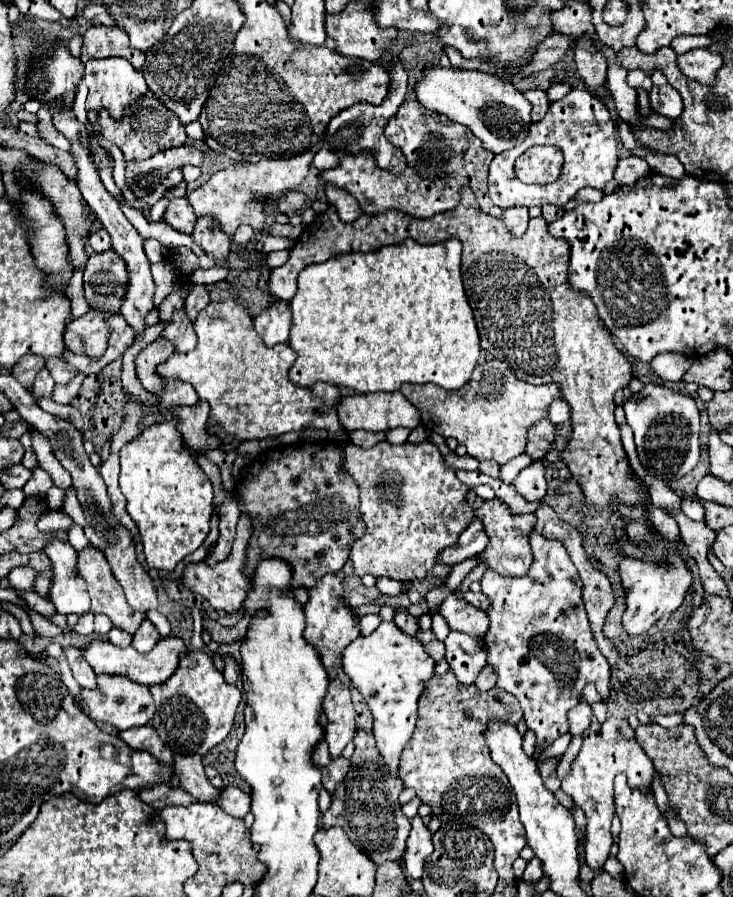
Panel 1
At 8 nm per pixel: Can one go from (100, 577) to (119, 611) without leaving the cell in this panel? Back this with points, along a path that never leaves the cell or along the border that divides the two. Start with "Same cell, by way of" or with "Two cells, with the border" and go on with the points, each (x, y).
Same cell, by way of (113, 594)

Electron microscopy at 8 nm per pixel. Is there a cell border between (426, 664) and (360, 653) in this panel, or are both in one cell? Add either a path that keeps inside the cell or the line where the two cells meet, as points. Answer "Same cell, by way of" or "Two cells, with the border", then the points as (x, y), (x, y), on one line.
Same cell, by way of (393, 670)

